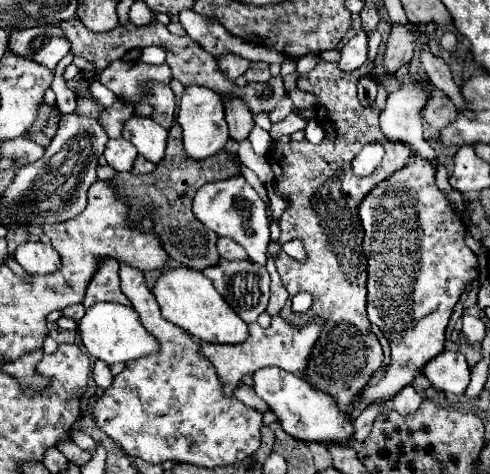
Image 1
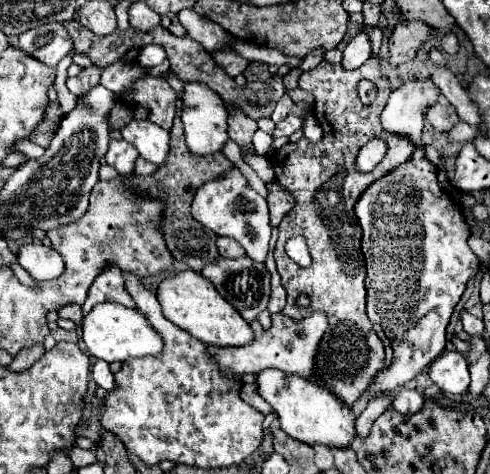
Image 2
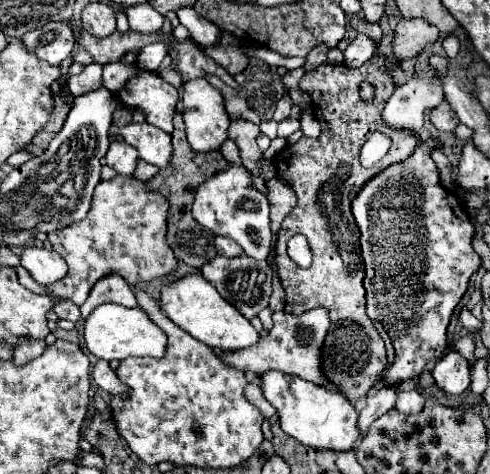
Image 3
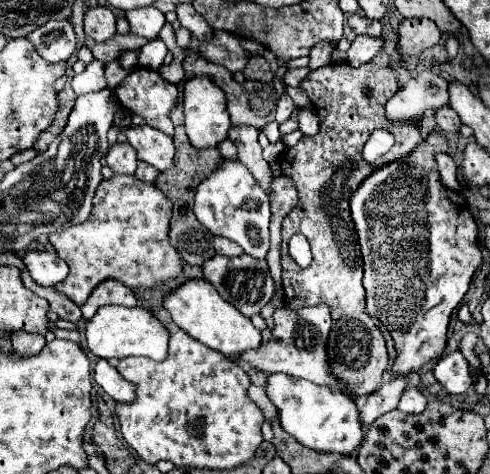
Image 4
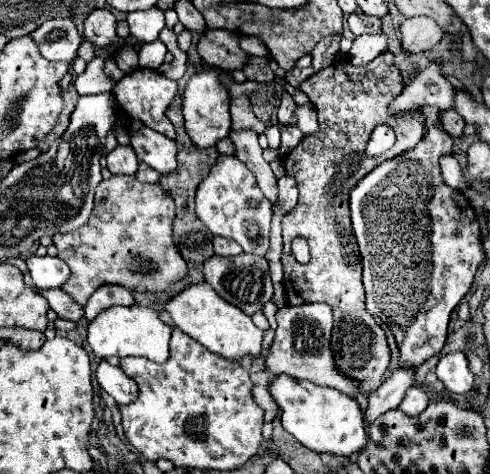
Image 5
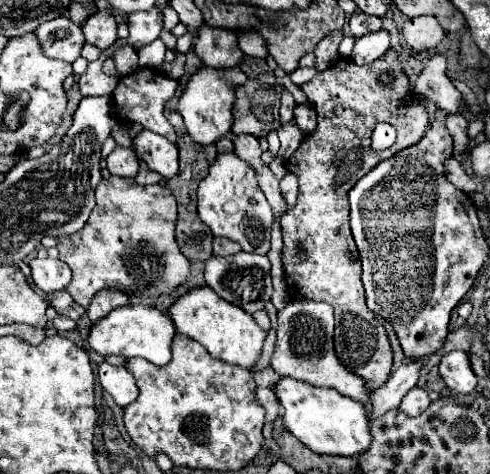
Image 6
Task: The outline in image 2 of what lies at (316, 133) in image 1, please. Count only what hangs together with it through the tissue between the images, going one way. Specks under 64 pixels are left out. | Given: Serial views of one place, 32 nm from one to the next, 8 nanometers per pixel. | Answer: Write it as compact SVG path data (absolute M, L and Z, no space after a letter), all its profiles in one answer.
M308 112L308 116L304 116L304 128L302 128L302 132L304 132L304 136L306 136L308 140L312 140L314 144L322 138L322 128L320 128L318 120L314 118L314 114Z

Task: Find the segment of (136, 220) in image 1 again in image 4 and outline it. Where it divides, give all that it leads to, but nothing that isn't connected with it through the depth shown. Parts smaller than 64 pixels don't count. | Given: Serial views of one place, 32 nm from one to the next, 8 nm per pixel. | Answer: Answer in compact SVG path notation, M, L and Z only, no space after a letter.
M178 102L176 108L172 108L172 122L174 122L174 144L176 144L176 156L174 156L174 166L168 168L168 172L160 172L158 178L154 180L154 186L160 188L170 200L172 200L172 220L170 220L170 244L176 248L180 258L190 264L190 266L202 266L206 260L210 260L216 252L212 248L214 234L204 228L196 216L192 214L194 206L194 192L202 180L206 180L216 166L224 162L220 152L216 148L210 150L196 150L190 146L188 136L184 132L184 116L182 116L182 104Z

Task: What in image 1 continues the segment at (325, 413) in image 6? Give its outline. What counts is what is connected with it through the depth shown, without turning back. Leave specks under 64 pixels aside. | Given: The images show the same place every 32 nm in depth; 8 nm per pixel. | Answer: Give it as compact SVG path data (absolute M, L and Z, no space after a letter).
M260 368L252 372L252 380L254 380L254 392L276 414L286 434L298 440L314 440L314 442L324 442L324 444L350 440L354 432L350 418L338 410L336 402L328 394L314 390L302 376L284 372L280 368Z

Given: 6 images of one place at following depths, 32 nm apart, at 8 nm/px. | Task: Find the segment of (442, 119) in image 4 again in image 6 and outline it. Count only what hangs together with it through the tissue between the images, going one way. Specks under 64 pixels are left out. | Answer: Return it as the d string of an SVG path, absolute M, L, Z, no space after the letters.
M448 114L446 116L446 128L454 138L454 158L460 160L460 156L464 154L466 142L468 142L468 134L466 134L468 122L464 120L462 114Z

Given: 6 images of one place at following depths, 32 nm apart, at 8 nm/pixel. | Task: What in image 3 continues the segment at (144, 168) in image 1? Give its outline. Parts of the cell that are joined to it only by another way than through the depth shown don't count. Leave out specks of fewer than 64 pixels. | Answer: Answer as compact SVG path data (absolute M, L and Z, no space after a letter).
M138 160L138 166L136 166L136 170L134 170L134 178L138 178L138 180L148 180L148 178L152 178L156 172L158 172L158 168L156 168L154 164L148 164L148 162L144 162L144 160Z

